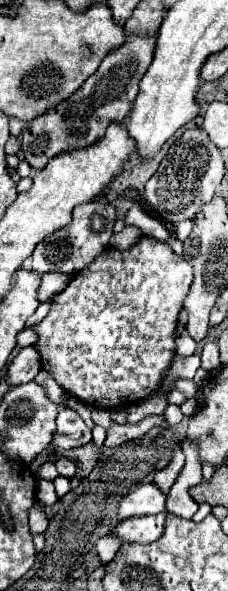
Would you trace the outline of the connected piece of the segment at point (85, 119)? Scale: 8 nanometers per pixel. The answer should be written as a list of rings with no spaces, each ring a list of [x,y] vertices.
[[[157,33],[131,35],[121,47],[113,49],[101,61],[99,69],[73,93],[73,97],[67,97],[53,109],[35,117],[31,125],[27,125],[21,137],[21,151],[25,161],[39,171],[49,163],[49,159],[57,157],[59,153],[85,149],[97,143],[105,135],[111,123],[123,121],[129,115],[129,109],[137,97],[139,81],[153,61],[155,45],[157,45]]]

